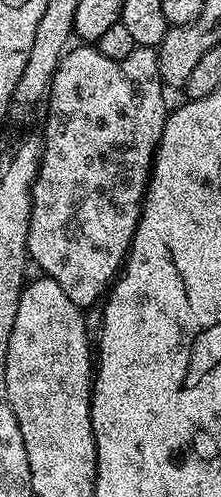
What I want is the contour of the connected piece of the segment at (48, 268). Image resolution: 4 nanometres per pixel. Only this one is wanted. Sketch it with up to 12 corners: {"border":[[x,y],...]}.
{"border":[[67,49],[27,252],[89,308],[168,117],[158,51]]}

